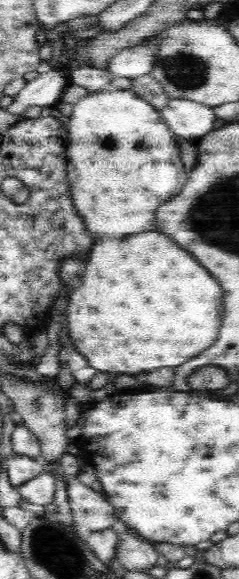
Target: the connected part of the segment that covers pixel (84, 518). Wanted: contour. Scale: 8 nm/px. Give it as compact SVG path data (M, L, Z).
M70 477L67 482L67 494L72 519L85 534L102 532L117 524L115 509L104 494L94 491L75 477Z

